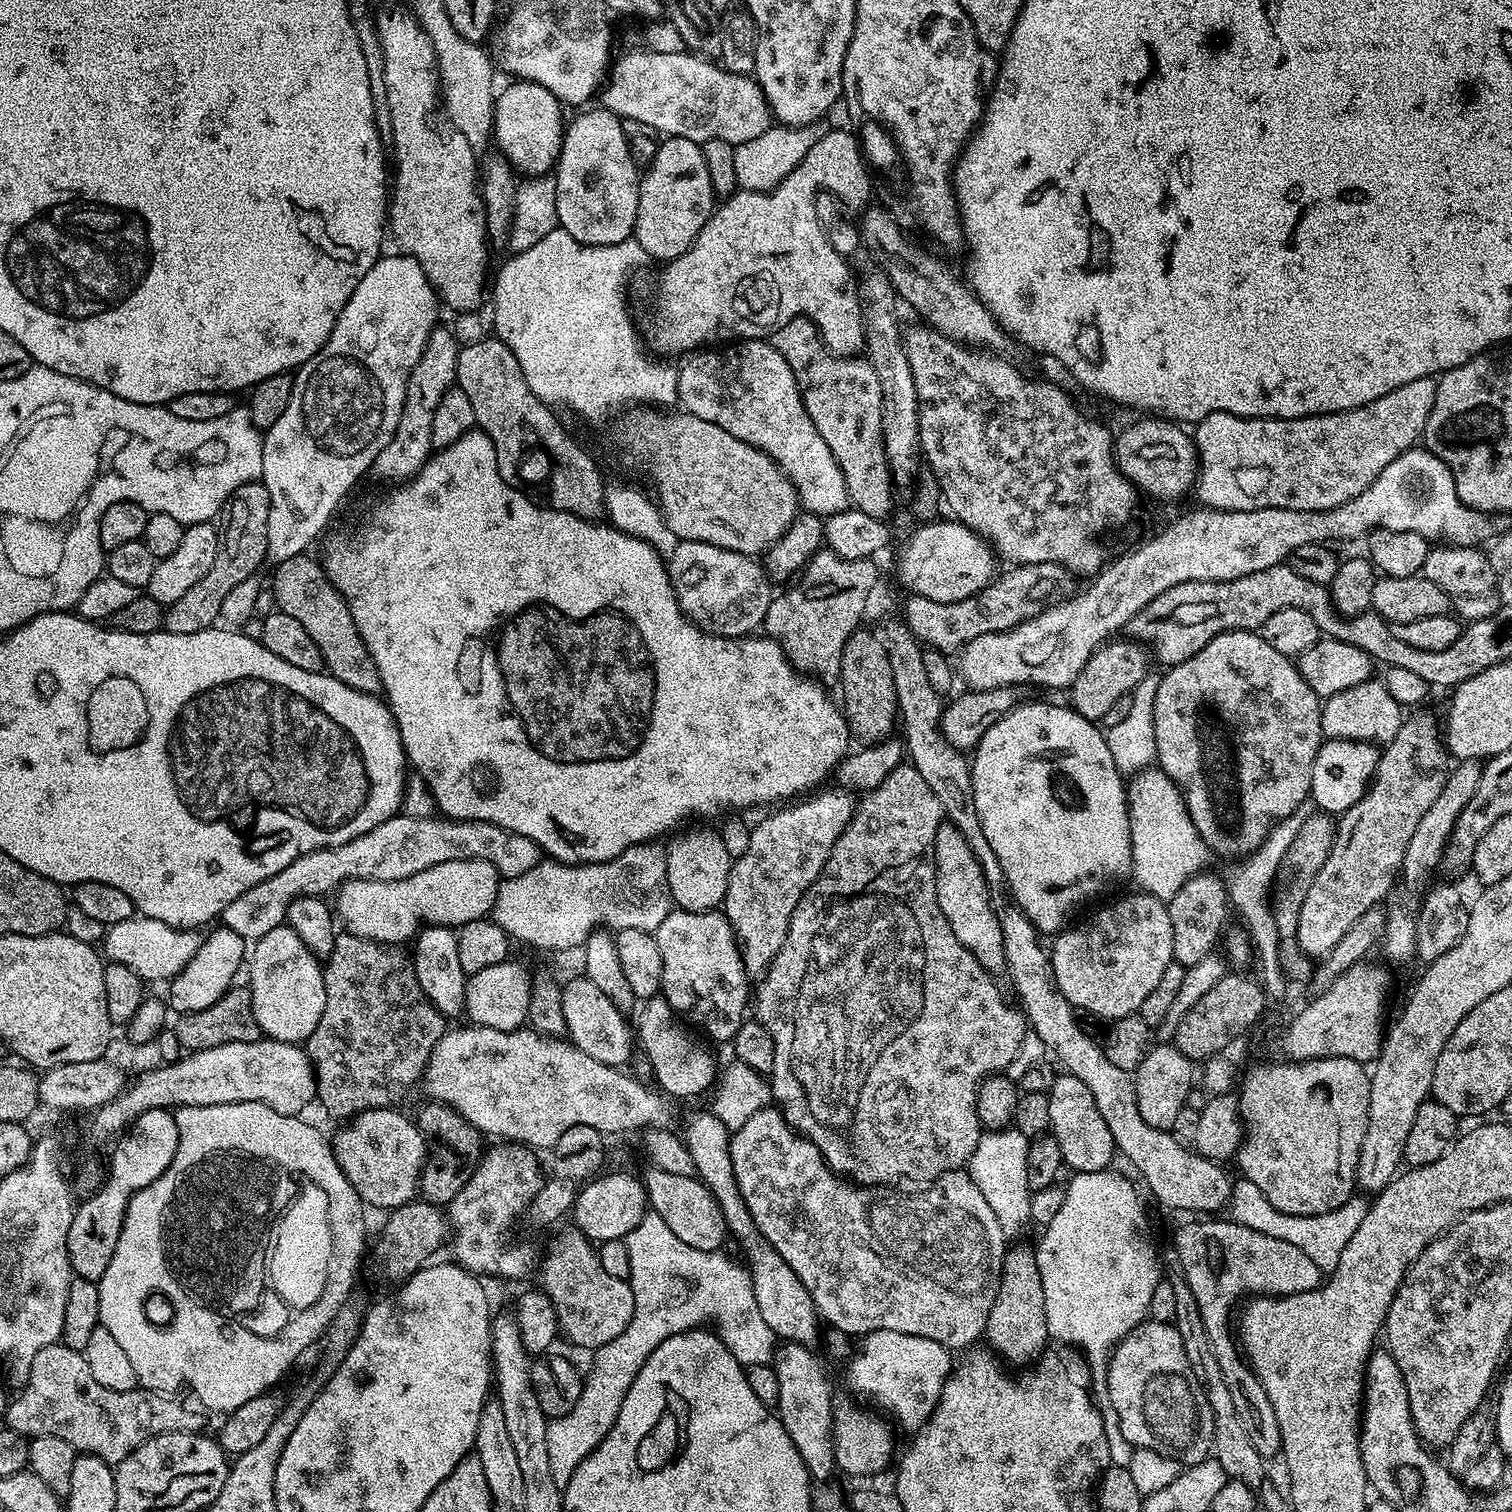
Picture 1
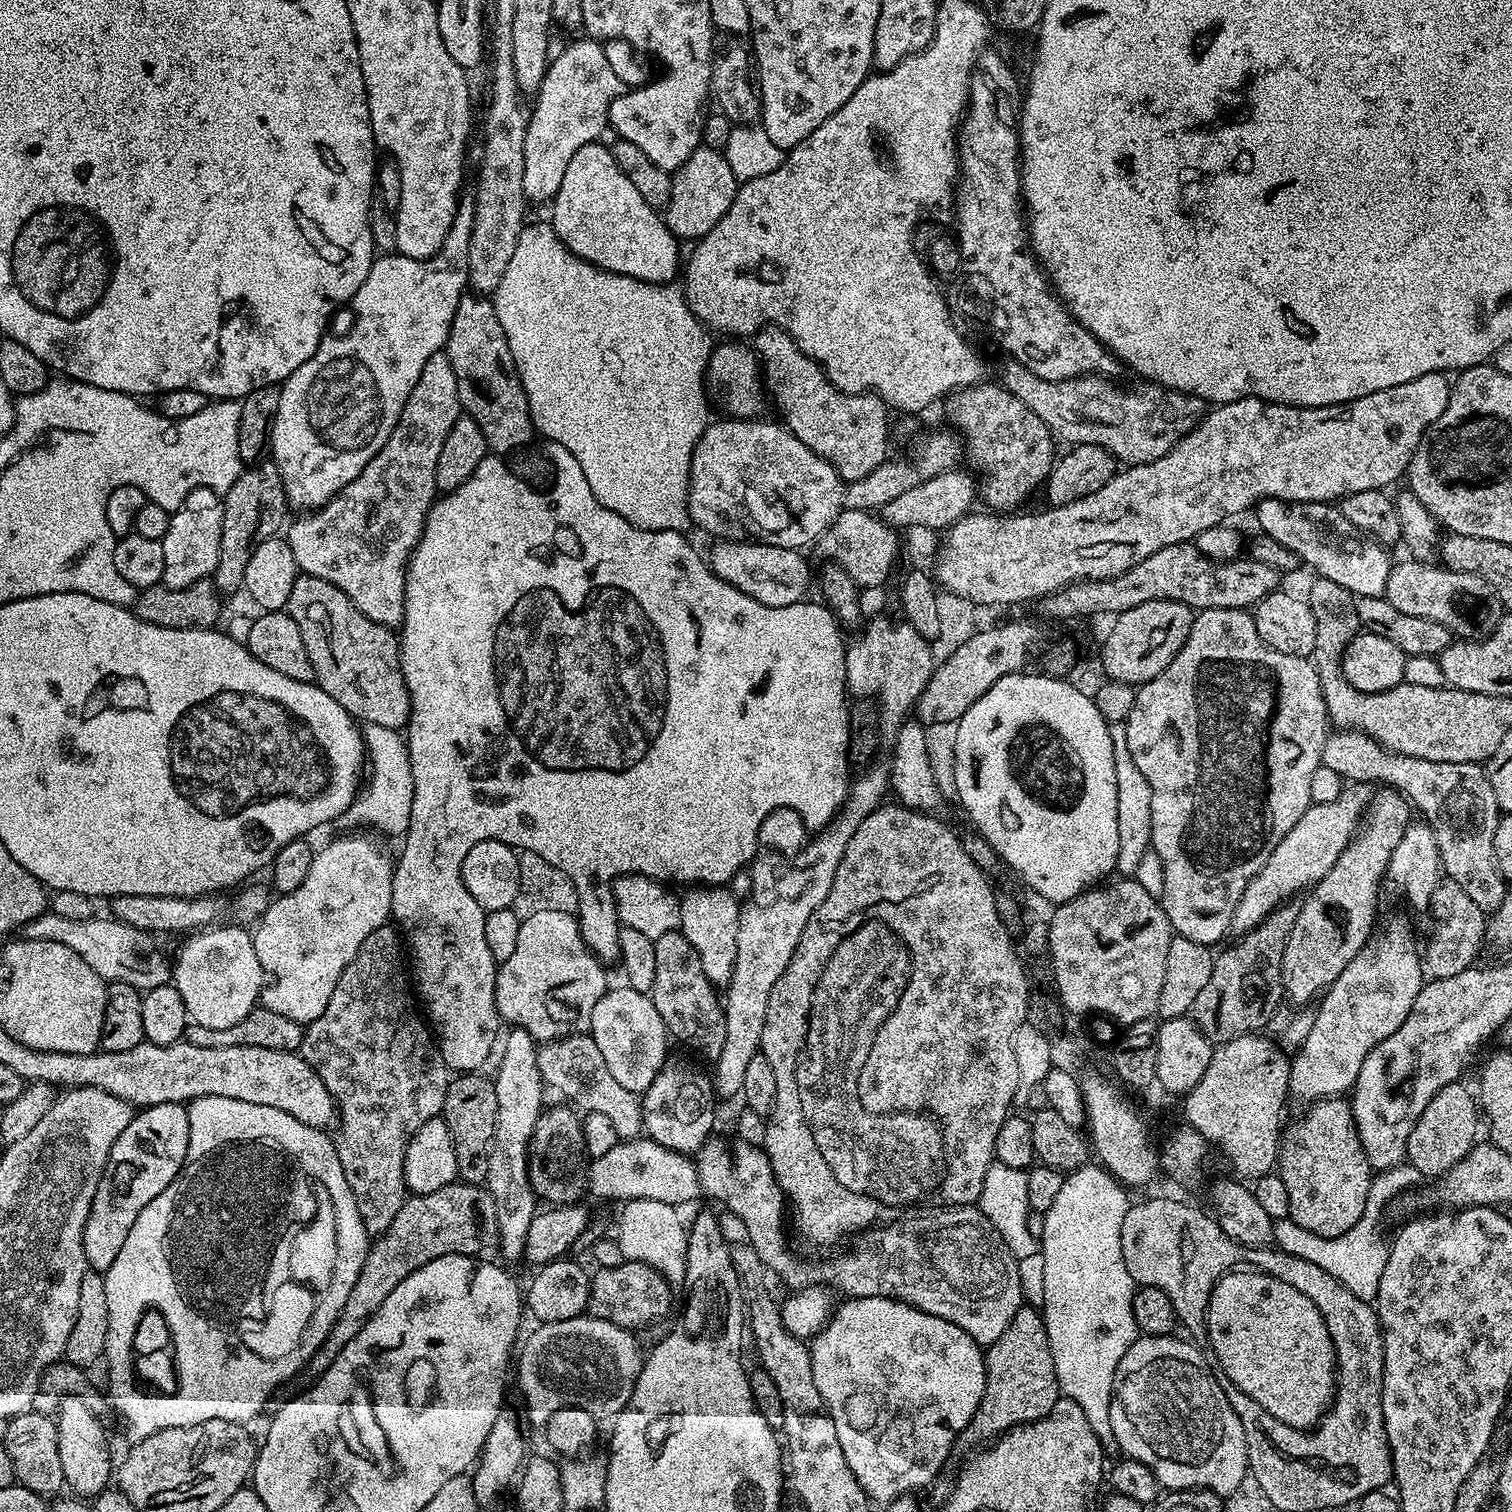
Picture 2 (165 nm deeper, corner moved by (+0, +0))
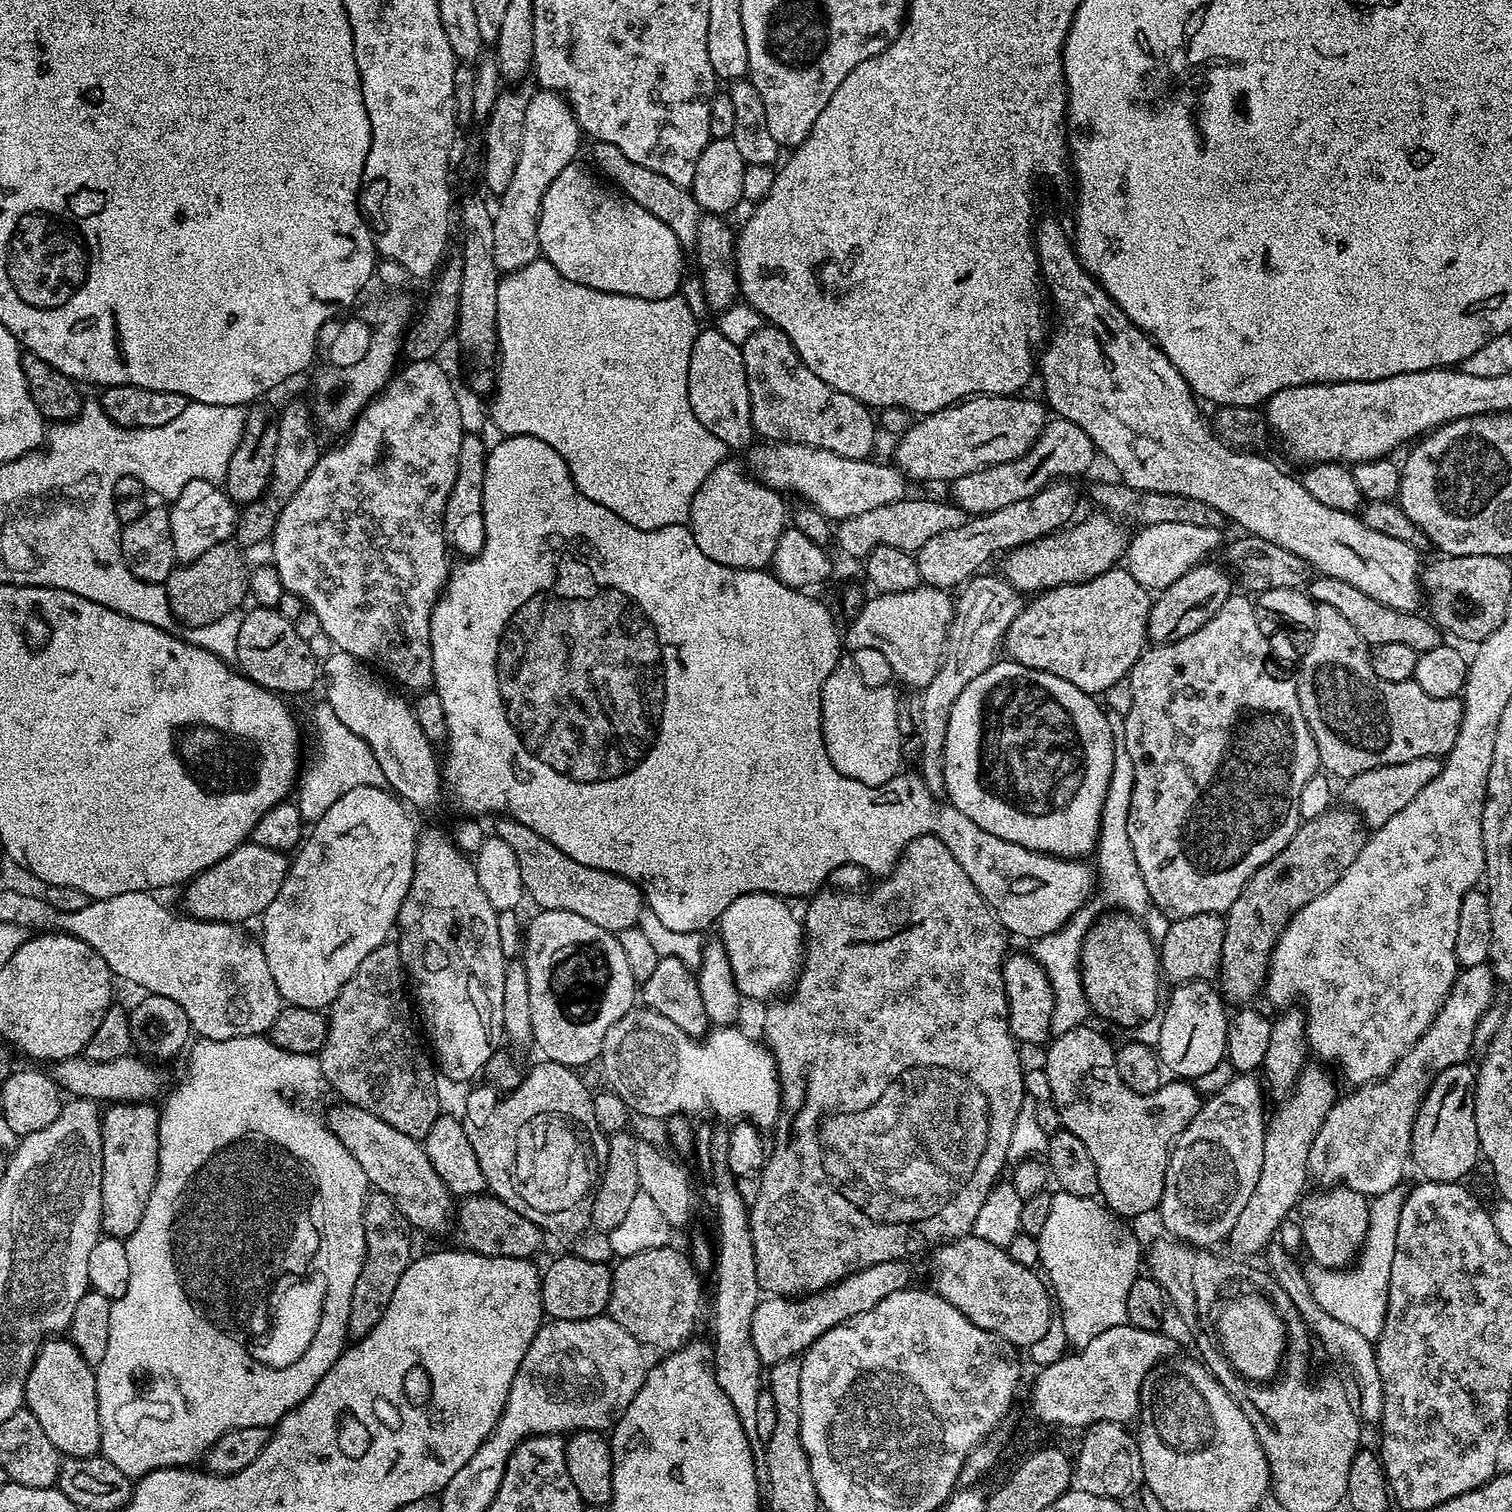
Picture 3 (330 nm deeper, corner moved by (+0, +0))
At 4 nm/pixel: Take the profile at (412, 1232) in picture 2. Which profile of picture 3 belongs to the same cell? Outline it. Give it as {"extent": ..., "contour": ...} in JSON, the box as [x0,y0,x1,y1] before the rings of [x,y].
{"extent":[454,1194,546,1260],"contour":[[[481,1194],[466,1196],[459,1201],[454,1212],[454,1228],[456,1224],[456,1240],[461,1249],[476,1252],[480,1256],[501,1256],[502,1258],[522,1258],[532,1260],[535,1252],[546,1241],[546,1233],[530,1218],[522,1218],[518,1210],[510,1210],[506,1202],[497,1196]]]}

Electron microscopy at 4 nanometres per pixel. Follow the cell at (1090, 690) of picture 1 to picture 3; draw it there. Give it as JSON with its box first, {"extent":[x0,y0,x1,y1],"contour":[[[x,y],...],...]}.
{"extent":[1147,563,1234,644],"contour":[[[1210,563],[1197,564],[1153,599],[1152,609],[1148,615],[1147,639],[1149,641],[1167,644],[1170,640],[1186,638],[1186,634],[1194,634],[1194,630],[1206,626],[1206,622],[1210,622],[1210,618],[1214,618],[1214,614],[1222,610],[1222,602],[1226,602],[1226,598],[1233,595],[1234,580],[1227,571],[1219,572]]]}

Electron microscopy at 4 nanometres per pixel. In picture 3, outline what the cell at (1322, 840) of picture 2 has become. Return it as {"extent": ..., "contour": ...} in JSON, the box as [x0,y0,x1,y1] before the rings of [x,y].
{"extent":[1343,757,1441,829],"contour":[[[1441,757],[1414,758],[1410,762],[1398,762],[1394,766],[1378,766],[1374,770],[1366,770],[1362,774],[1353,776],[1351,780],[1343,785],[1345,805],[1351,806],[1360,814],[1365,825],[1369,829],[1380,828],[1402,806],[1406,806],[1418,794],[1422,794],[1422,786],[1434,782],[1440,773]]]}

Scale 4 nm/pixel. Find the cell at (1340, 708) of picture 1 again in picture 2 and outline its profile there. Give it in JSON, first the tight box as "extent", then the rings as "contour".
{"extent":[1320,730,1506,914],"contour":[[[1336,730],[1329,734],[1322,746],[1320,763],[1323,767],[1334,770],[1334,774],[1338,774],[1341,781],[1371,785],[1378,783],[1382,786],[1391,786],[1403,793],[1414,805],[1415,811],[1419,815],[1420,812],[1424,815],[1421,816],[1423,821],[1432,827],[1443,875],[1449,880],[1458,882],[1458,886],[1462,886],[1463,892],[1473,900],[1478,910],[1486,914],[1498,910],[1504,897],[1506,881],[1494,862],[1494,830],[1498,830],[1502,813],[1496,801],[1494,786],[1490,786],[1490,778],[1483,763],[1458,762],[1438,766],[1426,758],[1410,758],[1386,750],[1377,740],[1359,730]]]}

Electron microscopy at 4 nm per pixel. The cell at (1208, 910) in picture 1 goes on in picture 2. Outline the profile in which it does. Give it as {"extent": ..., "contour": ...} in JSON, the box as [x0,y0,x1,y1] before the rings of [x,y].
{"extent":[1124,608,1330,946],"contour":[[[1205,608],[1195,613],[1190,634],[1170,666],[1166,666],[1166,670],[1162,670],[1158,678],[1150,678],[1150,682],[1136,688],[1134,706],[1124,725],[1130,758],[1134,758],[1134,766],[1138,766],[1138,770],[1142,770],[1146,777],[1146,782],[1150,782],[1150,848],[1162,862],[1162,894],[1158,898],[1159,904],[1164,908],[1175,935],[1190,938],[1190,942],[1216,946],[1224,935],[1229,935],[1234,906],[1238,906],[1238,898],[1242,898],[1242,890],[1246,890],[1250,878],[1254,878],[1254,874],[1258,874],[1258,870],[1266,866],[1266,858],[1274,854],[1274,846],[1278,846],[1278,842],[1282,842],[1282,838],[1290,834],[1294,822],[1298,822],[1298,818],[1302,818],[1302,814],[1306,814],[1308,807],[1313,804],[1310,798],[1310,778],[1314,778],[1314,770],[1322,766],[1322,746],[1330,734],[1328,711],[1322,698],[1316,665],[1311,659],[1282,654],[1262,642],[1251,611],[1242,608]]]}

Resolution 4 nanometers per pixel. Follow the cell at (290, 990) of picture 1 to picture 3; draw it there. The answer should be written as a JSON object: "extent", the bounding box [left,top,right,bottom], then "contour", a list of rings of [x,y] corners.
{"extent":[262,786,418,1009],"contour":[[[358,786],[343,794],[311,825],[306,839],[291,857],[288,877],[278,890],[278,898],[266,906],[262,917],[262,945],[281,1001],[291,1006],[327,1009],[338,998],[342,986],[350,982],[362,958],[385,944],[391,932],[393,935],[416,861],[418,831],[407,810],[387,787]]]}

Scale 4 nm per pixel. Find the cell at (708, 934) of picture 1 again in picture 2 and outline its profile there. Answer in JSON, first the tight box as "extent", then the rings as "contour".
{"extent":[650,931,726,1062],"contour":[[[681,931],[662,934],[655,941],[654,986],[650,993],[654,1010],[662,1014],[662,1022],[675,1039],[677,1036],[686,1047],[714,1062],[722,1054],[722,1046],[726,1046],[726,1018],[721,997],[716,997],[717,989],[703,972],[698,954]]]}

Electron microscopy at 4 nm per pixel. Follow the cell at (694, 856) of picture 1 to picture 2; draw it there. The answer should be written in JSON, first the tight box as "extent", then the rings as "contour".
{"extent":[679,886,741,988],"contour":[[[694,886],[687,889],[679,899],[679,931],[687,938],[702,962],[703,972],[718,988],[727,987],[733,974],[734,959],[737,957],[738,922],[741,903],[724,886]]]}

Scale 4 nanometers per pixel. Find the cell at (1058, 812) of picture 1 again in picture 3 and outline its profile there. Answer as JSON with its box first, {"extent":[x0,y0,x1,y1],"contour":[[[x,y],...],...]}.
{"extent":[945,658,1114,858],"contour":[[[1000,658],[990,665],[984,673],[970,682],[958,696],[954,708],[950,713],[950,722],[947,727],[945,742],[945,784],[948,791],[947,799],[970,822],[978,822],[982,830],[1005,839],[1006,842],[1017,843],[1018,846],[1026,847],[1031,851],[1048,853],[1051,856],[1062,856],[1065,858],[1084,858],[1095,853],[1096,839],[1100,833],[1100,819],[1102,818],[1102,802],[1106,802],[1106,790],[1110,786],[1110,774],[1114,762],[1114,735],[1112,728],[1108,725],[1109,717],[1105,709],[1099,703],[1095,704],[1093,697],[1087,692],[1078,690],[1078,686],[1070,686],[1062,678],[1054,674],[1046,674],[1042,670],[1034,670],[1022,666],[1016,660]]]}

